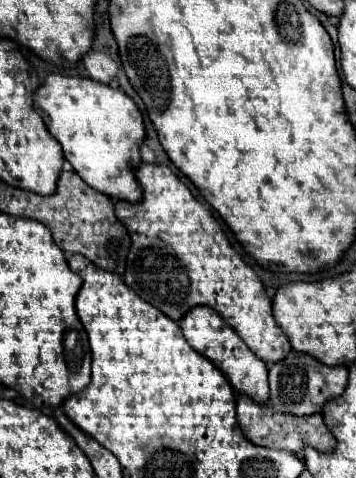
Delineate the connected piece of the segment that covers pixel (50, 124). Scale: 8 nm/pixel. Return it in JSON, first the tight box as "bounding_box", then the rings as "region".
{"bounding_box":[35,74,145,202],"region":[[[49,74],[45,78],[45,84],[35,92],[35,110],[41,114],[51,136],[61,144],[67,162],[91,188],[115,200],[141,202],[141,186],[135,178],[135,172],[141,164],[139,150],[145,140],[145,124],[137,104],[123,90],[115,90],[107,84],[81,76]]]}

